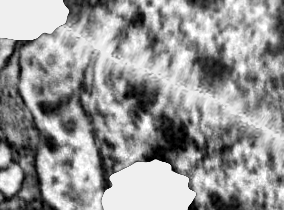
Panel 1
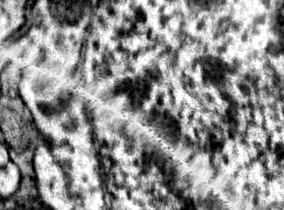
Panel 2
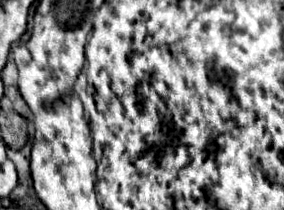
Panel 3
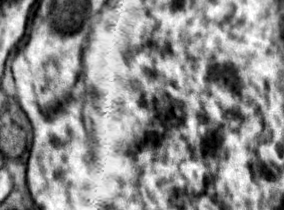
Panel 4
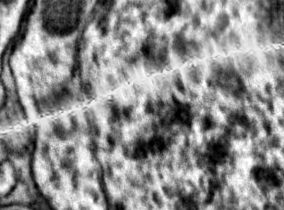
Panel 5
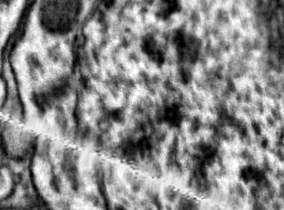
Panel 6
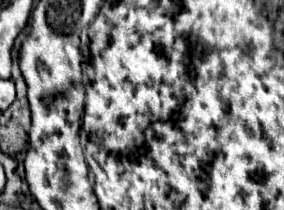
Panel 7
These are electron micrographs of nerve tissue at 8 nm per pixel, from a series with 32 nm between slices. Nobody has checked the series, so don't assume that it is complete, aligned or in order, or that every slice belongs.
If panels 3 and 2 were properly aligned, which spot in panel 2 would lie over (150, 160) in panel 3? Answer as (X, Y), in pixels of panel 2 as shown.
(157, 160)

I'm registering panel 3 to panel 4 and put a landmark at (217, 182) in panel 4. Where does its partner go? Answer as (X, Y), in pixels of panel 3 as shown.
(217, 189)

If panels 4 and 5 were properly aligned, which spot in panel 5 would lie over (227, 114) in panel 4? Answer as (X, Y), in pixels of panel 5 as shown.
(232, 118)

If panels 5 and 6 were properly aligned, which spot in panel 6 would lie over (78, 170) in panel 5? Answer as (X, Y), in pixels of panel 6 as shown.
(79, 173)

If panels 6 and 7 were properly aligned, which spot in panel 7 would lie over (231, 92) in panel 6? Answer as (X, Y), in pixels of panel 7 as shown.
(236, 90)

